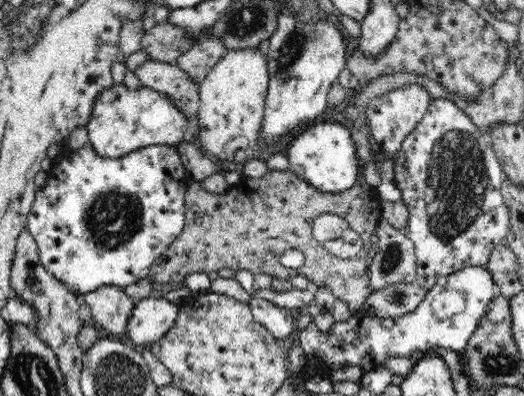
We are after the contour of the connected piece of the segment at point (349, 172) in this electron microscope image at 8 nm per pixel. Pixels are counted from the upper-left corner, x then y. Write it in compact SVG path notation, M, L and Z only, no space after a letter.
M329 118L321 123L313 123L311 128L297 134L286 155L289 157L289 170L323 192L344 192L353 188L359 178L359 162L352 133Z

